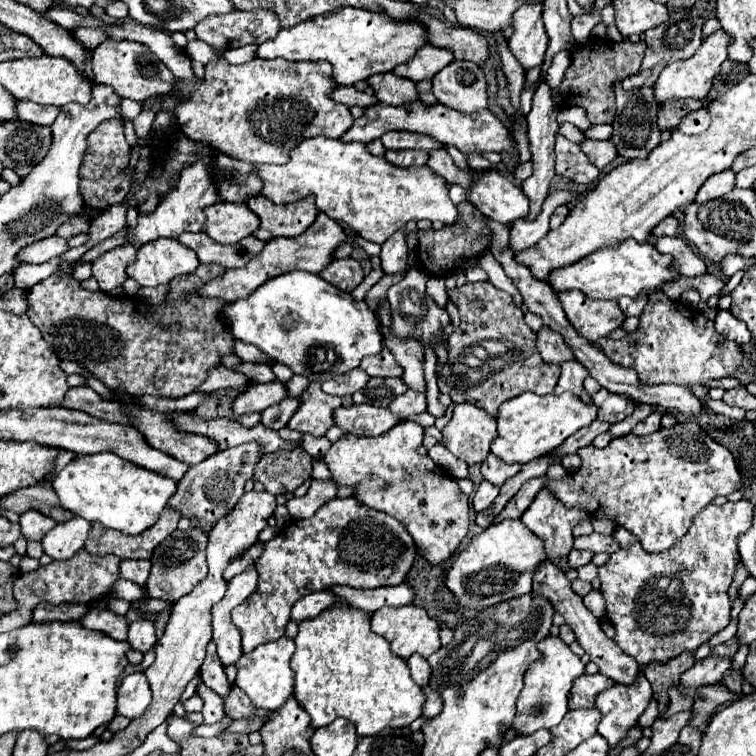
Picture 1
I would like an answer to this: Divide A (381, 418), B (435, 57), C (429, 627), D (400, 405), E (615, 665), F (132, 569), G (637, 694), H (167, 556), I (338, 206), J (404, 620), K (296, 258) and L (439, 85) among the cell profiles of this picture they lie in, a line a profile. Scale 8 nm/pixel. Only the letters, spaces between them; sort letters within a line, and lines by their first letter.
A
B
C J
D
E
F
G
H
I
K
L

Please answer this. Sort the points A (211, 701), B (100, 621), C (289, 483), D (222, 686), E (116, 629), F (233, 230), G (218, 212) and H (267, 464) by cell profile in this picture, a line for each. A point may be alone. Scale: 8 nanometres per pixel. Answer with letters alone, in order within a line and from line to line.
A
B E
C H
D
F G

